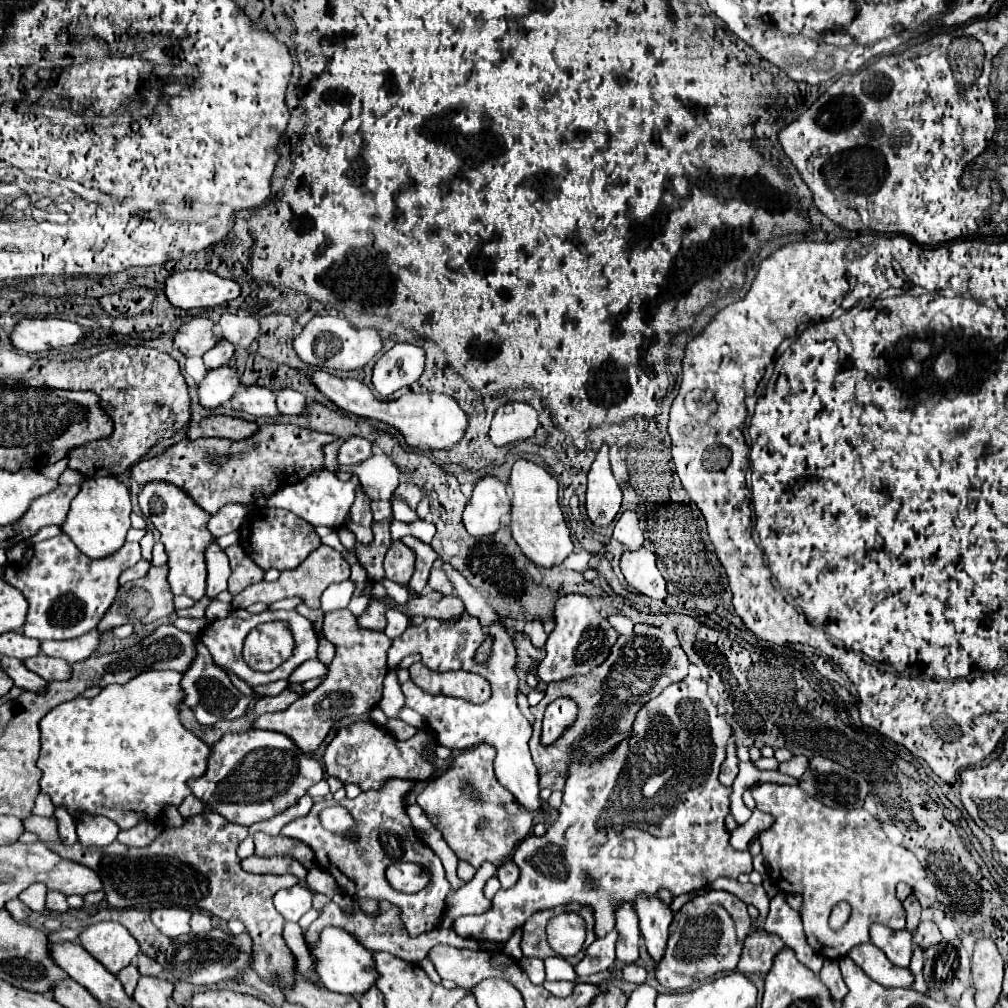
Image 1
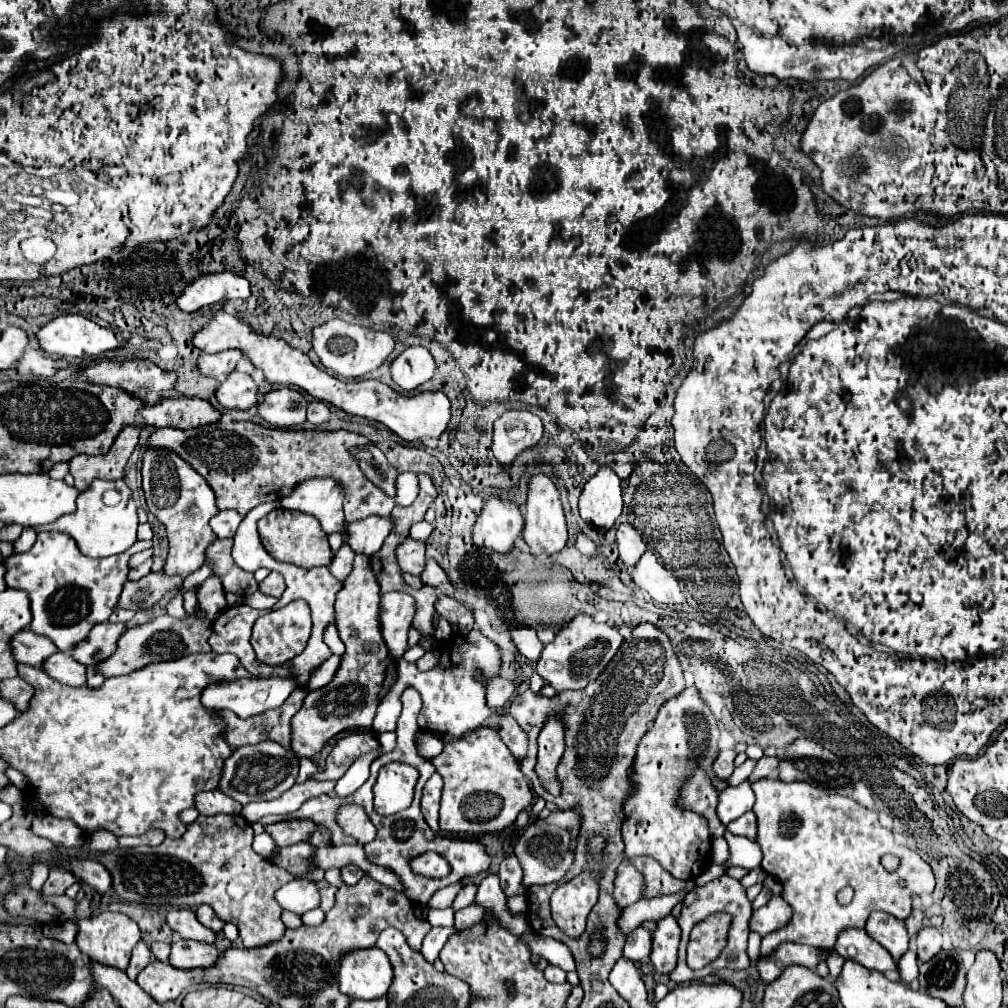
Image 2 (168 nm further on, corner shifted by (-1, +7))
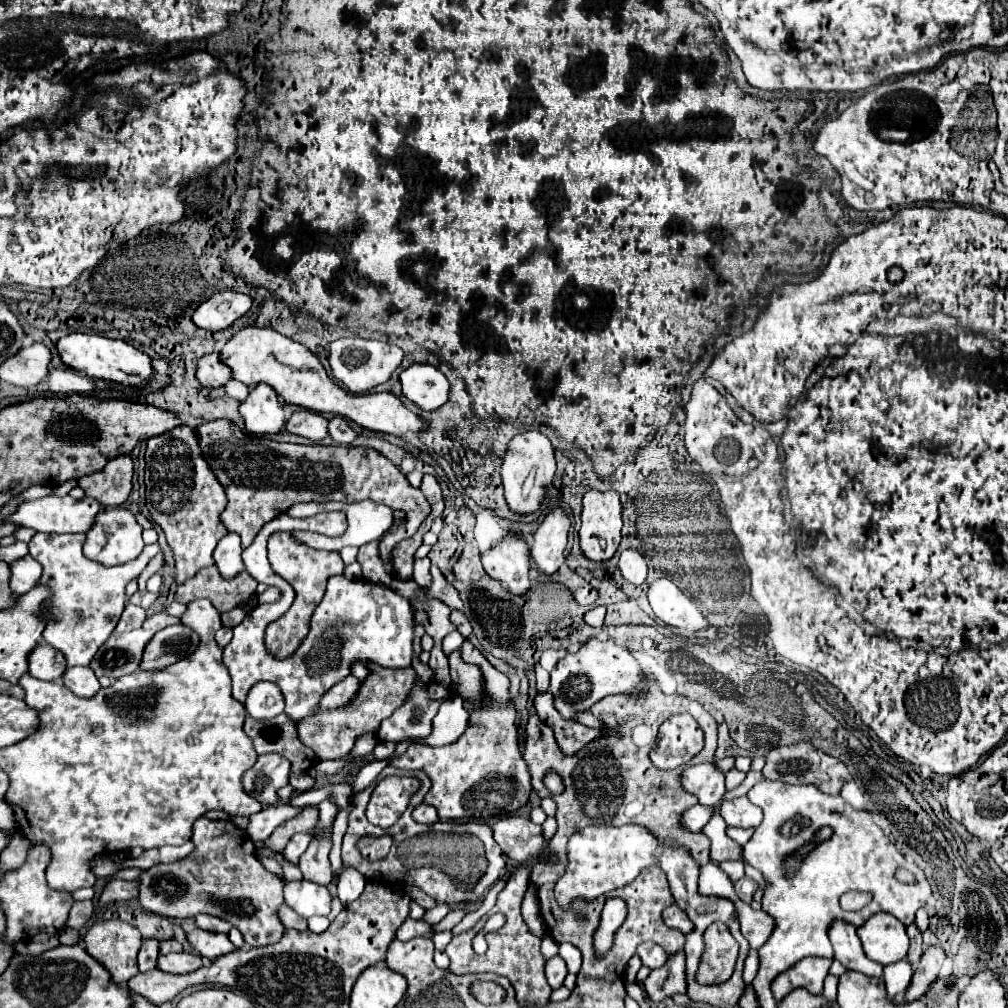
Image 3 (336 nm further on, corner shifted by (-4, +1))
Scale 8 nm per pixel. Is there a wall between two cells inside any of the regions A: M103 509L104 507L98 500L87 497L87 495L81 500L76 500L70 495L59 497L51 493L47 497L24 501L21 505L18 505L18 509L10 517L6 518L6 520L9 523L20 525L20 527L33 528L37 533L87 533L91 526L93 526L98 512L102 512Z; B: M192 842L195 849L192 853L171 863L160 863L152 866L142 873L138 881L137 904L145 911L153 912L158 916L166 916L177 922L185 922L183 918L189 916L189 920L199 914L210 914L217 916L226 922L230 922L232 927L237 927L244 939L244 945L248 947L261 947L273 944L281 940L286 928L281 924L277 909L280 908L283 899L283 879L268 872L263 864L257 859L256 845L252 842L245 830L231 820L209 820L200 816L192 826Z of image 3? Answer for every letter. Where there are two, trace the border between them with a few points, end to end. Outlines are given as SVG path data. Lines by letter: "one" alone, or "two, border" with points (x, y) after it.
A: one
B: one

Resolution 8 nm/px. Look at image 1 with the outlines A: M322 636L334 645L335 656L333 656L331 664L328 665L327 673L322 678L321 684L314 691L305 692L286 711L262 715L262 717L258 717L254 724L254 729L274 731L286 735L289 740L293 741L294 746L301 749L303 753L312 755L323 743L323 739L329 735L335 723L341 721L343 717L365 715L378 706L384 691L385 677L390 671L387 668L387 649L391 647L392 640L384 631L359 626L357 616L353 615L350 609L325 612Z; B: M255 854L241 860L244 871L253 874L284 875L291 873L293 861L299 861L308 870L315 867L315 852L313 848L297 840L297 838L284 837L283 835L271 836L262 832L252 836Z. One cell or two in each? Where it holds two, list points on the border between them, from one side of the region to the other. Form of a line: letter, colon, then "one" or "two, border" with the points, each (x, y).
A: one
B: two, border (254, 855), (286, 855), (290, 857)

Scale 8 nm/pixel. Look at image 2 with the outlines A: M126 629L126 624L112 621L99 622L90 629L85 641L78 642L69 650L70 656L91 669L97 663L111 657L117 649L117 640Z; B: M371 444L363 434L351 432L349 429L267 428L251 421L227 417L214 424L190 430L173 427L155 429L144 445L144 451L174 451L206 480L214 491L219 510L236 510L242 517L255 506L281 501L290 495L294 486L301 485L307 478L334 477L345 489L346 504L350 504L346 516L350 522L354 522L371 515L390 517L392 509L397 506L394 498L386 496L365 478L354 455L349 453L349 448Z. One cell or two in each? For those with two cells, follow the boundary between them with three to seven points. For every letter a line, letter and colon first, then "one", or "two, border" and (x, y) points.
A: one
B: one

